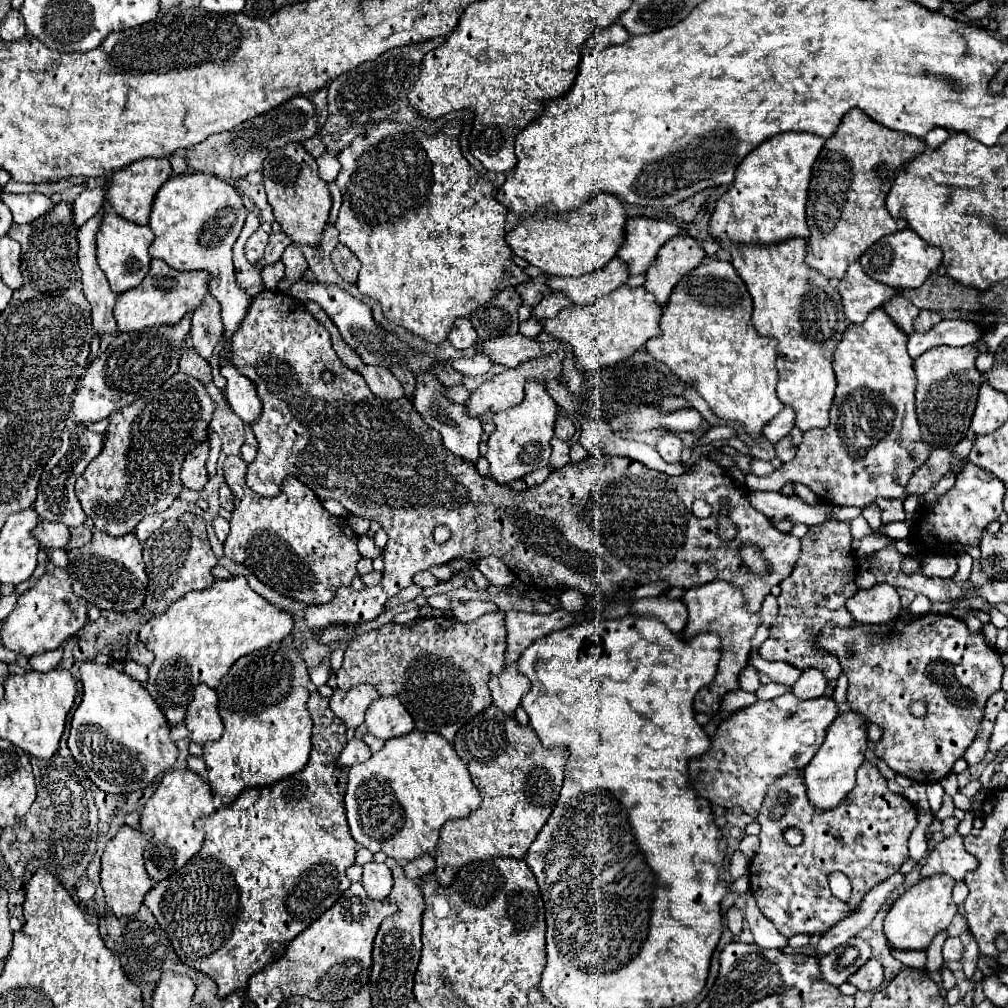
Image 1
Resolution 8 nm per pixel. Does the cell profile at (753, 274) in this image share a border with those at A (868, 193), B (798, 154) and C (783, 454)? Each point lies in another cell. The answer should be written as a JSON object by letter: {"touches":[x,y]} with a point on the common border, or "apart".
{"A":{"touches":[810,265]},"B":{"touches":[767,243]},"C":{"touches":[799,429]}}

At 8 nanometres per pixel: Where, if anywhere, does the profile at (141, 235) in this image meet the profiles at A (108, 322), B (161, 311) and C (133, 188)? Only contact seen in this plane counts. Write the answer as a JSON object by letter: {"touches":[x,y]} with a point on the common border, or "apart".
{"A":{"touches":[96,257]},"B":{"touches":[140,282]},"C":{"touches":[126,218]}}

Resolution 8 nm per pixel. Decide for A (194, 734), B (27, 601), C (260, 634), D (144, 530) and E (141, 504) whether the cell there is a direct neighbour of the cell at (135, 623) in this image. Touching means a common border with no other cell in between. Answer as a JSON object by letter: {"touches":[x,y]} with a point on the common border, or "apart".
{"A":"apart","B":{"touches":[81,629]},"C":{"touches":[145,645]},"D":"apart","E":"apart"}

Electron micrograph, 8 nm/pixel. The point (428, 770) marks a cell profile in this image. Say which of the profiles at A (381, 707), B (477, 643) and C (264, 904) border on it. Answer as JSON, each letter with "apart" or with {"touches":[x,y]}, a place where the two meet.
{"A":{"touches":[400,735]},"B":{"touches":[434,732]},"C":{"touches":[349,827]}}

